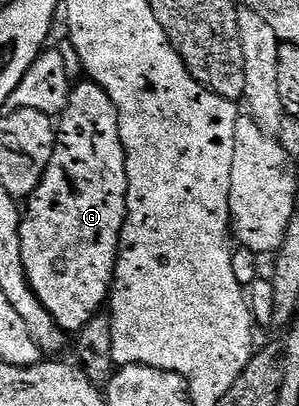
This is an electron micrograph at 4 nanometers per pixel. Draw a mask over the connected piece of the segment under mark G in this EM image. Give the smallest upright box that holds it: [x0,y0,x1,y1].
[21,82,129,333]

